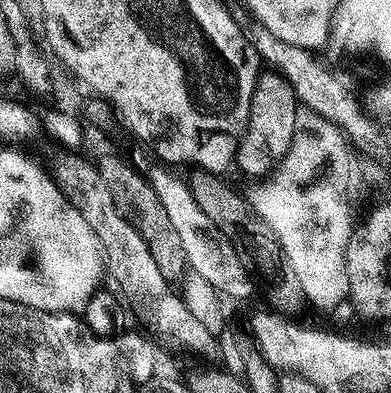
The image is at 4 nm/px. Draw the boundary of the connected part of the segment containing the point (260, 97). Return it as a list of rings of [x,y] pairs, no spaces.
[[[266,70],[257,77],[252,92],[249,120],[239,141],[234,157],[235,169],[244,168],[248,176],[274,176],[274,170],[266,170],[274,160],[282,156],[288,146],[288,138],[295,135],[294,118],[298,107],[297,99],[289,82],[274,70]]]

